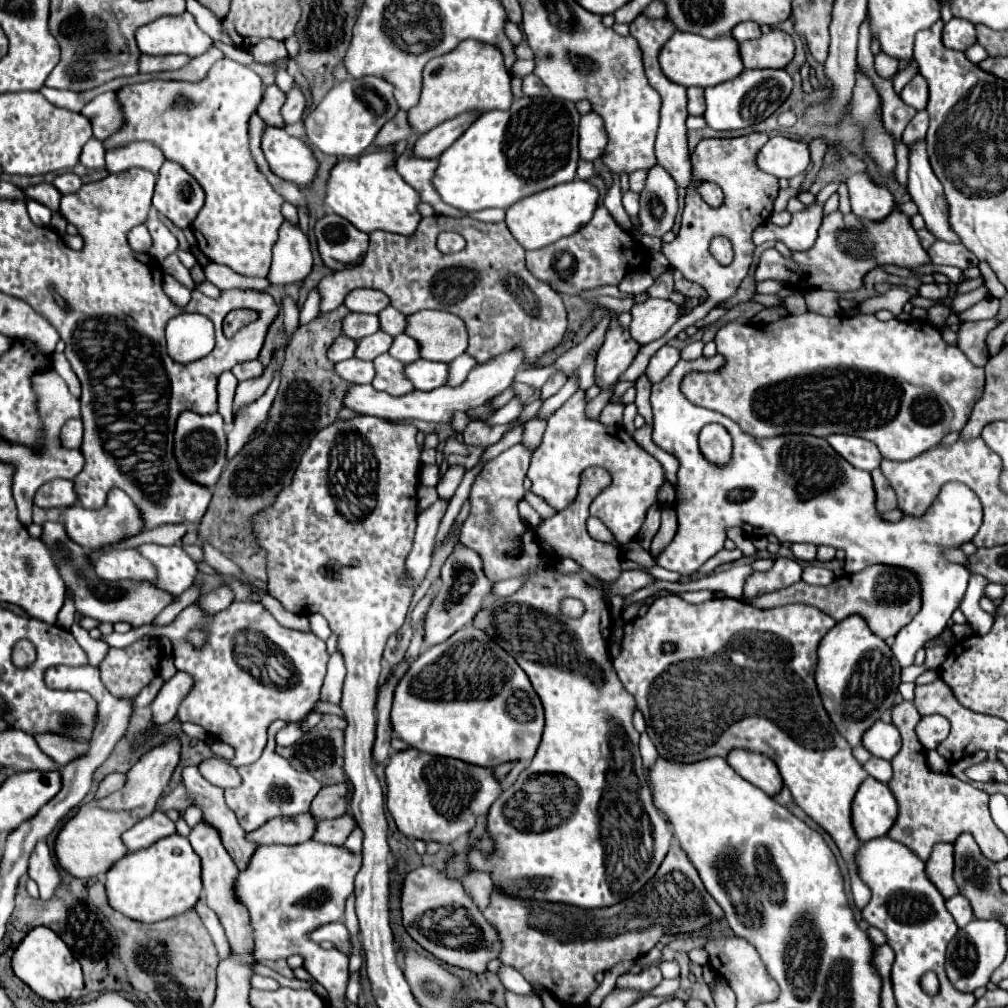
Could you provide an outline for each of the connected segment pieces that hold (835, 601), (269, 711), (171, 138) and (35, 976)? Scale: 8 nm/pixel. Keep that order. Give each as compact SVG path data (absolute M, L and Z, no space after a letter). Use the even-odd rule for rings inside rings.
M872 565L860 573L842 575L826 587L814 587L804 581L798 581L792 587L784 587L780 591L764 593L756 599L750 599L750 603L756 607L780 607L788 603L804 603L824 611L838 623L850 615L860 615L864 617L866 625L872 629L874 635L888 639L894 637L902 627L906 627L912 621L912 617L920 611L920 587L914 575L910 575L904 569L888 565Z
M234 601L228 609L222 611L224 619L218 619L218 613L214 617L204 617L204 613L196 607L190 605L186 607L172 623L168 625L154 625L150 623L138 628L132 628L129 632L120 634L113 632L110 635L102 635L100 639L105 641L109 647L124 648L141 639L144 635L151 637L167 637L174 645L174 665L178 671L188 673L194 679L194 685L180 703L180 709L176 713L178 721L190 721L196 725L202 725L212 737L228 743L234 747L234 757L230 761L232 767L242 767L254 763L262 749L264 749L264 739L266 739L266 729L272 721L282 719L282 721L298 721L306 713L312 711L314 703L320 699L320 687L326 677L326 663L328 663L328 651L326 643L318 639L314 633L300 633L294 629L282 627L266 609L262 603L256 601ZM190 629L204 629L208 631L208 645L202 649L196 649L184 641L186 633Z
M228 57L220 59L210 71L208 77L198 83L184 83L184 81L146 81L138 85L126 85L118 91L118 99L122 103L122 111L126 117L124 127L104 141L104 147L116 147L122 143L130 143L134 139L152 141L158 145L170 161L180 163L204 189L206 203L200 209L196 221L192 223L194 237L198 241L198 249L214 263L228 265L232 271L246 275L246 277L266 277L272 263L272 247L278 241L278 229L284 223L282 203L284 197L272 189L268 179L256 167L252 153L250 153L250 139L248 139L248 125L250 115L256 113L264 95L264 85L260 77ZM186 97L190 103L178 105L176 99Z
M36 927L24 937L24 941L14 951L12 969L32 991L48 1001L64 1001L72 995L72 991L84 989L80 963L68 949L68 945L48 927Z

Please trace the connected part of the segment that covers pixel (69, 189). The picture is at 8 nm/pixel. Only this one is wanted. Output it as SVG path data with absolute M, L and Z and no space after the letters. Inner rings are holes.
M62 173L62 175L58 175L58 177L54 179L54 187L56 187L62 195L78 191L80 185L82 185L82 181L80 181L80 177L78 177L76 173Z

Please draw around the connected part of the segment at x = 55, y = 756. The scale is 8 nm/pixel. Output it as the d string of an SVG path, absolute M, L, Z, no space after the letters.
M40 733L40 737L34 739L40 749L48 753L48 757L52 757L52 761L56 761L60 767L88 751L86 741L72 741L72 737L60 737L56 733Z

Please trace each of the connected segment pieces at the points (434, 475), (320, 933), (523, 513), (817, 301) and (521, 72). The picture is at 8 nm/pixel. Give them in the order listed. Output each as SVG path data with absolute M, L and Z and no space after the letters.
M432 465L432 467L422 467L422 473L420 473L420 483L424 487L434 487L438 483L438 465Z
M330 923L330 925L322 925L320 929L312 931L312 941L322 943L322 941L332 941L340 951L348 951L350 949L350 935L348 929L342 923Z
M520 501L520 503L518 503L518 511L520 511L520 517L522 517L524 525L528 525L528 527L532 527L532 529L536 529L536 527L540 525L542 517L540 517L526 501Z
M810 289L804 294L807 309L821 315L838 315L840 310L837 303L837 293L835 291L825 291L821 289Z
M516 61L510 73L516 77L526 77L532 71L534 71L534 61Z

